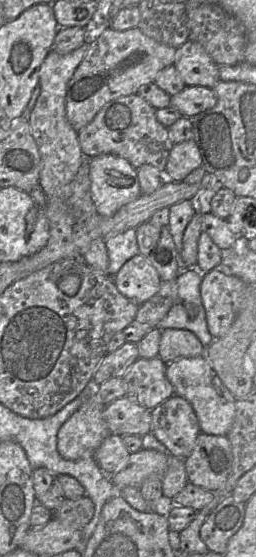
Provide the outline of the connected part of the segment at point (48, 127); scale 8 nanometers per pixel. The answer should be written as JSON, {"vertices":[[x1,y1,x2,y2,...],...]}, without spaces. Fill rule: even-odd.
{"vertices":[[85,42,65,55,51,50,40,68,40,94,29,114,28,123,41,157,39,185,47,198,61,195,61,189,74,179,80,165,87,160,80,149,78,132,69,123,65,109,67,83,83,60,87,49,88,44]]}

